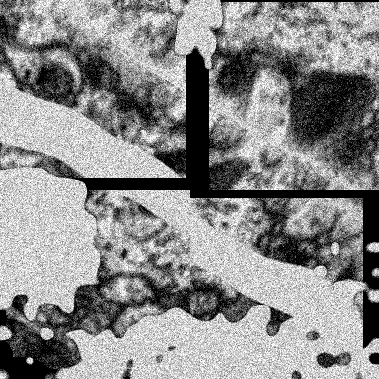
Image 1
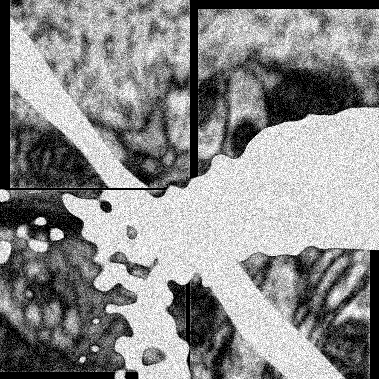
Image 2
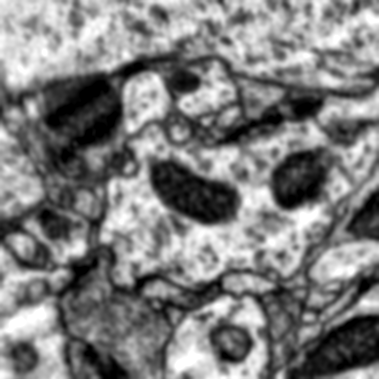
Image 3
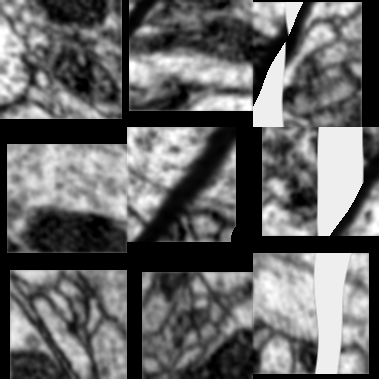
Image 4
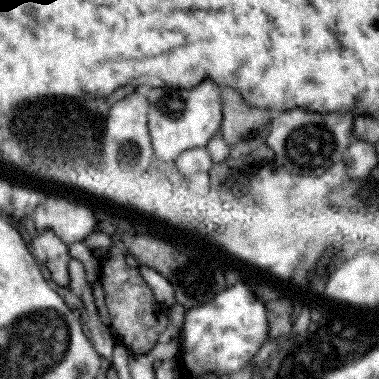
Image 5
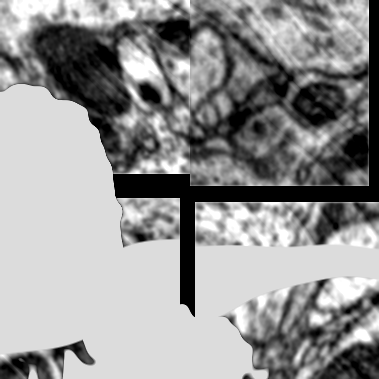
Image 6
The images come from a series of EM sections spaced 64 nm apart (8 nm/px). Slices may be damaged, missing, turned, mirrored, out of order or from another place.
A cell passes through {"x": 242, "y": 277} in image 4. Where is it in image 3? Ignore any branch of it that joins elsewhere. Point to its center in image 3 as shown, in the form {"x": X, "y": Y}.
{"x": 345, "y": 262}

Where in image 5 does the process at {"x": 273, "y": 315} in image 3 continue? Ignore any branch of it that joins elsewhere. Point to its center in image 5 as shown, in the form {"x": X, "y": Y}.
{"x": 278, "y": 311}

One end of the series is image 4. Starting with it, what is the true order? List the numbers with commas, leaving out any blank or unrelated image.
4, 2, 5, 6, 1, 3

